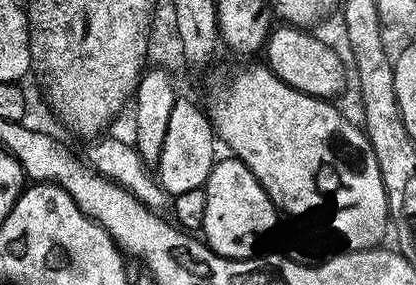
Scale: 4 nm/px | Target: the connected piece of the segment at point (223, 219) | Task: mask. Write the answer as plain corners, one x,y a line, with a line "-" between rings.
221,157
214,162
209,180
205,182
207,213
201,231
204,242
217,255
228,259
252,259
262,250
261,242
276,229
279,211
263,185
259,185
255,173
251,173
241,159
228,158

